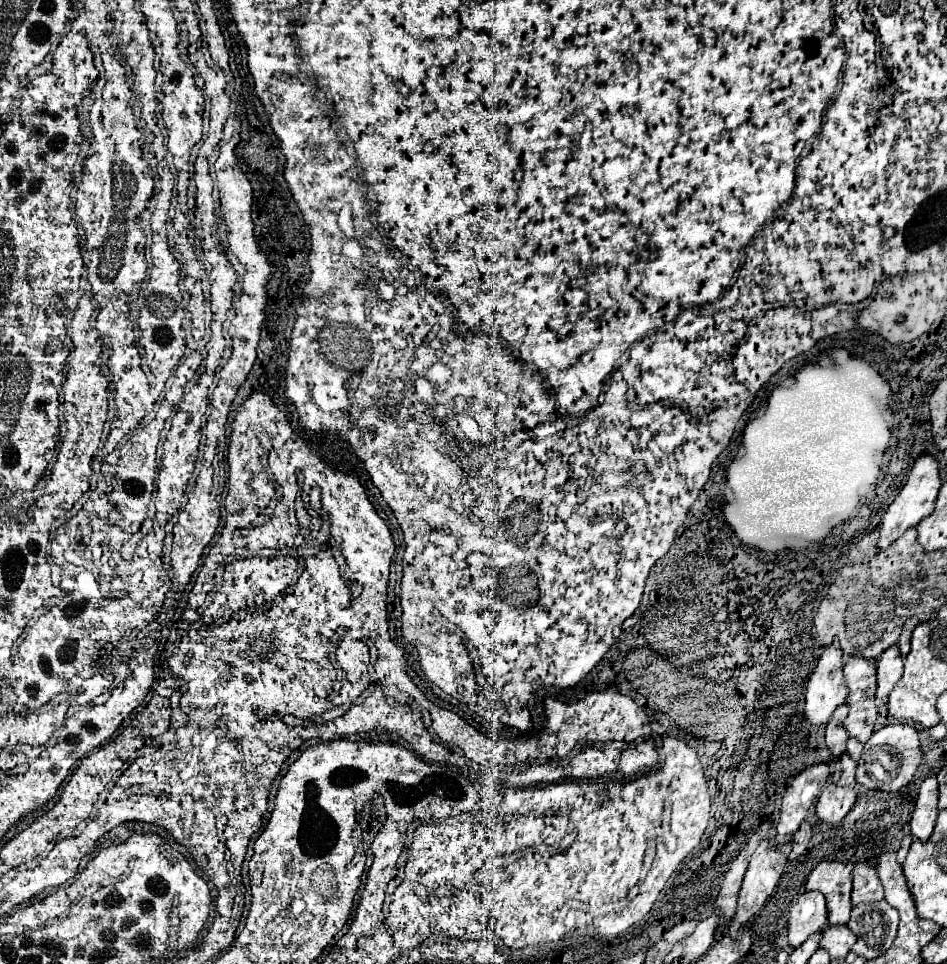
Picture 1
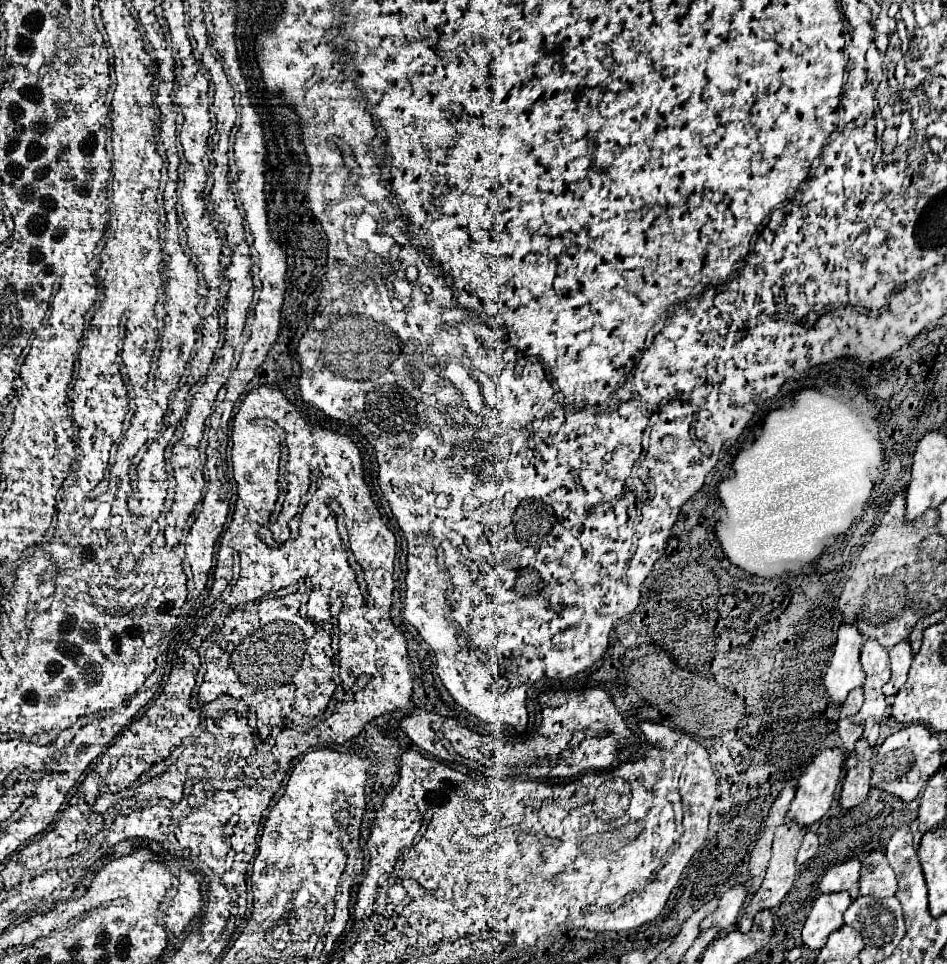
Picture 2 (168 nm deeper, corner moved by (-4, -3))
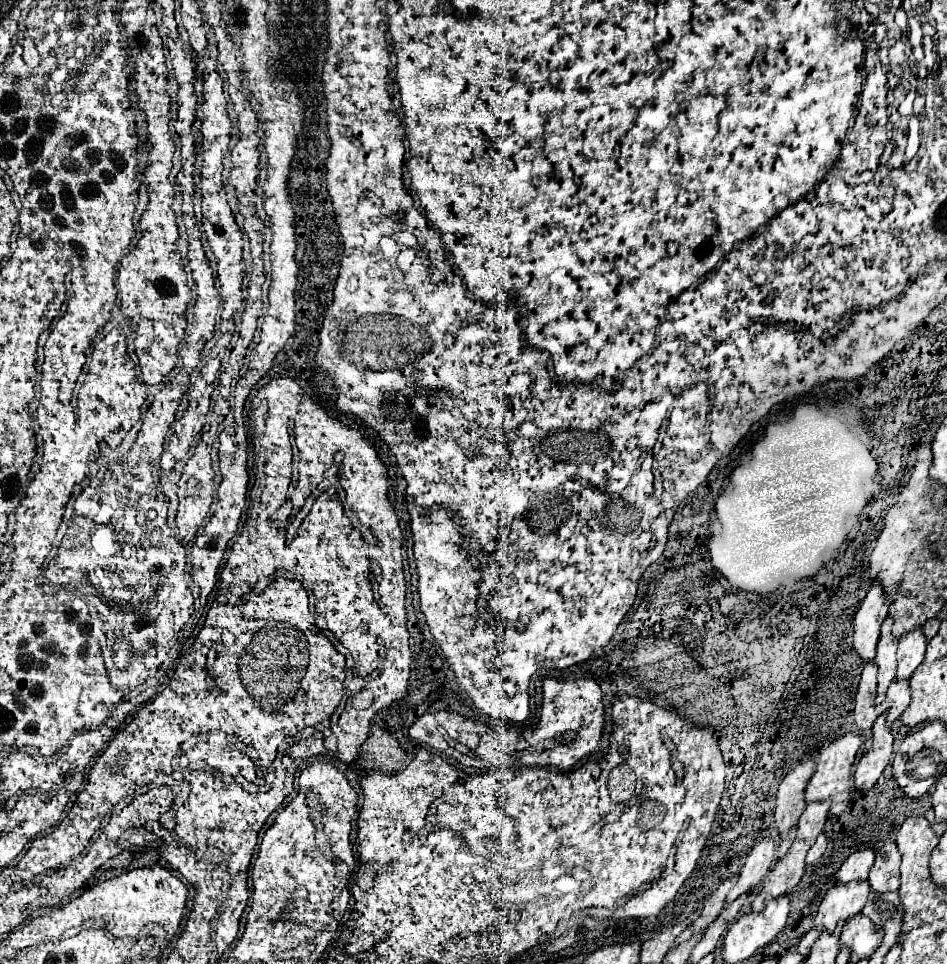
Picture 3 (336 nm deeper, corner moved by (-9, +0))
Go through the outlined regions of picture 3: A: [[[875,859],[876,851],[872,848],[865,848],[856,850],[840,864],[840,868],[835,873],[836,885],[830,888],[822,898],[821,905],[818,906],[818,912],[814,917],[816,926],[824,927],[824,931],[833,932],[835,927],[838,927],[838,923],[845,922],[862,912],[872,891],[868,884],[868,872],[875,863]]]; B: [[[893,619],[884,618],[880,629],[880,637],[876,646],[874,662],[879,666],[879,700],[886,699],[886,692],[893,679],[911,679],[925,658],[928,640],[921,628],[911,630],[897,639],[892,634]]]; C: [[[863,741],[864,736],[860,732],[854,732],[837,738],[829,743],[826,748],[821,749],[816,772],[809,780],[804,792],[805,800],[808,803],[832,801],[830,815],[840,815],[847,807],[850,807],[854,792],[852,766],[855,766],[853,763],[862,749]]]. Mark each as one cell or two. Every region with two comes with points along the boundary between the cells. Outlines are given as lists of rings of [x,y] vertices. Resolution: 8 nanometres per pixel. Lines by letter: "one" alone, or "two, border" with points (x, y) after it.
A: two, border (867, 880), (854, 879), (845, 883), (836, 883)
B: two, border (898, 639), (895, 653), (896, 676)
C: one

